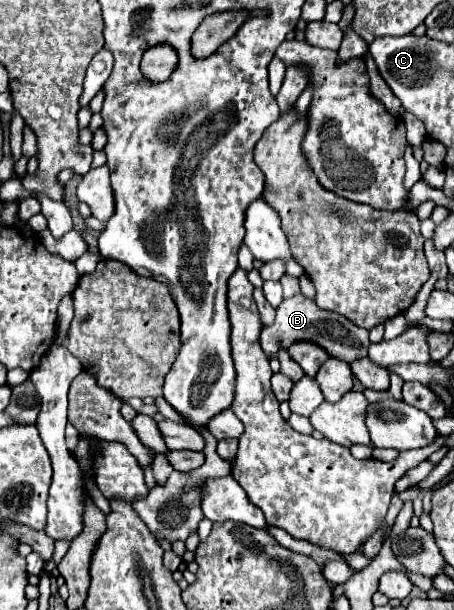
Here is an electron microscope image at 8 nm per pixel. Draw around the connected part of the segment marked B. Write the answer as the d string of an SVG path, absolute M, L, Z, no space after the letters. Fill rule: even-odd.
M297 293L291 299L283 299L283 303L277 307L277 317L271 325L263 325L261 329L261 347L263 353L273 359L279 349L289 349L297 341L311 341L323 347L331 357L351 363L353 359L361 359L361 355L367 355L369 347L369 331L361 331L361 327L353 327L343 315L323 311L315 305L313 299L307 299L303 293Z

